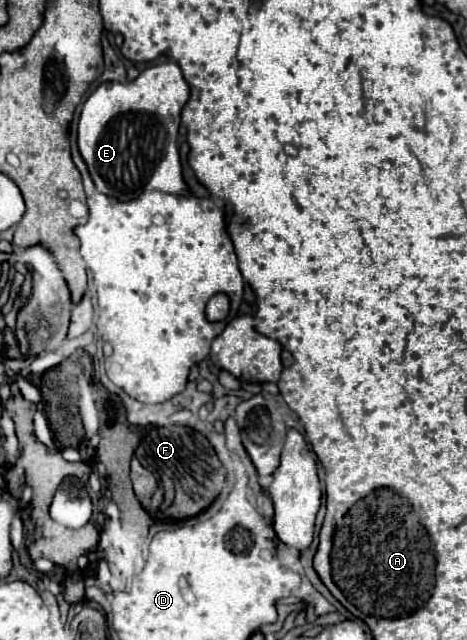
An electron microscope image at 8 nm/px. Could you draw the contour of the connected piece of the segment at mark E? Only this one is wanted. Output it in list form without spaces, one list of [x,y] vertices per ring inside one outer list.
[[[176,62],[148,66],[134,82],[104,82],[90,94],[78,122],[78,150],[98,192],[118,202],[150,190],[192,196],[182,178],[176,146],[180,112],[188,96],[190,88]]]

